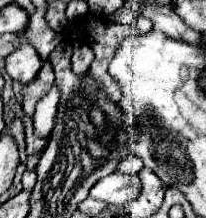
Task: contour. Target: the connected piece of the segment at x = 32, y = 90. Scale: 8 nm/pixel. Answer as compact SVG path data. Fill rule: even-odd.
M41 59L41 61L43 61L43 65L41 65L37 77L33 81L25 83L23 85L23 91L21 91L23 93L21 105L23 105L23 109L25 109L27 115L33 115L35 113L35 105L37 105L39 97L43 97L51 89L51 85L55 83L55 75L53 75L51 63L47 59Z

